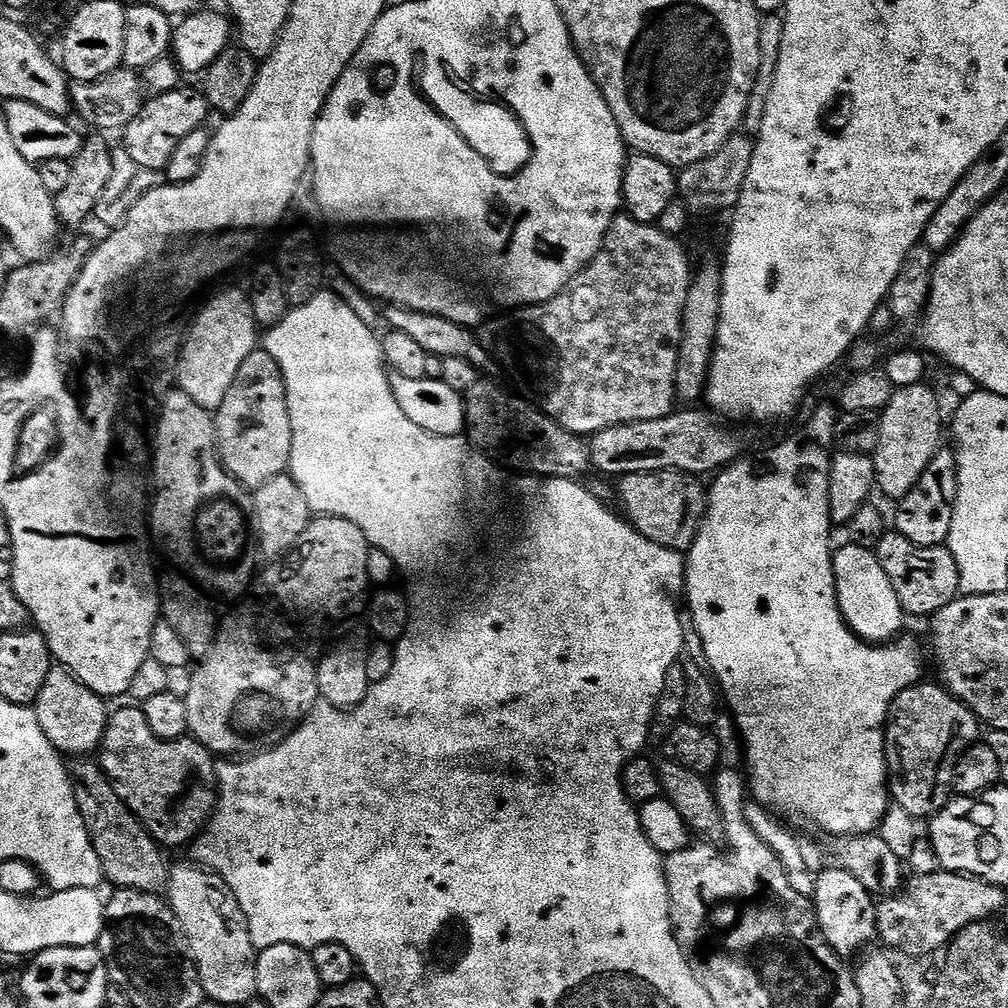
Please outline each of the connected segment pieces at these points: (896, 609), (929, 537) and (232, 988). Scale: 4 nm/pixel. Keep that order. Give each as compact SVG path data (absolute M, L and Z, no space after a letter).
M853 542L846 544L845 548L837 547L832 558L840 613L860 639L869 644L889 643L903 633L900 631L904 628L906 613L902 602L898 602L898 594L894 594L894 586L890 586L890 578L886 578L886 570L882 570L875 551Z
M944 446L934 454L930 466L926 466L926 474L922 474L918 486L914 486L914 490L910 490L910 494L899 501L895 531L901 532L906 539L918 546L943 545L950 534L950 522L954 522L957 494L956 454L951 447Z
M173 867L166 889L166 904L174 920L176 915L175 923L196 965L205 997L216 1004L244 1004L253 999L258 950L252 945L246 914L242 914L228 883L218 874L208 877L200 868Z

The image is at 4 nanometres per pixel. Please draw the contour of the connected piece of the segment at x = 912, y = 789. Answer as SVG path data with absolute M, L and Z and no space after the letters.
M921 682L896 695L888 711L888 722L884 726L884 760L888 764L888 790L895 807L906 810L906 814L915 816L920 822L937 816L947 806L948 801L953 799L952 779L956 773L956 763L968 748L977 743L979 736L976 735L980 731L982 725L976 715L939 683Z

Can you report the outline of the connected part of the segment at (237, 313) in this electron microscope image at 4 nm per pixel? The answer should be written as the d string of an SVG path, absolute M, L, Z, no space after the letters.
M220 292L196 318L196 325L183 337L180 345L180 360L176 363L176 384L179 391L190 394L198 406L215 413L226 402L234 378L242 362L258 348L258 325L254 318L249 293Z

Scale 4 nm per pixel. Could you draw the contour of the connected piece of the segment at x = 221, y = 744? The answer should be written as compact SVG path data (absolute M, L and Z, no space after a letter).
M321 516L313 519L312 523L308 525L306 534L302 534L300 541L296 543L295 548L287 556L283 557L279 562L269 563L267 565L268 569L264 573L262 573L263 571L259 573L258 583L251 589L247 599L243 601L245 604L237 612L230 613L225 620L223 617L216 633L216 640L212 643L212 649L210 649L207 656L197 663L200 665L197 666L196 673L193 674L192 681L188 684L188 692L183 693L184 705L186 706L186 722L188 723L191 739L197 740L204 749L212 753L213 757L244 758L249 754L266 752L269 748L276 748L296 729L297 724L303 722L312 713L313 708L317 707L320 700L318 666L320 665L321 655L326 648L324 639L331 634L332 628L338 627L343 620L358 615L363 608L365 611L366 605L369 603L368 552L370 553L370 545L366 534L362 534L362 530L358 530L358 526L354 526L354 522L337 516Z

